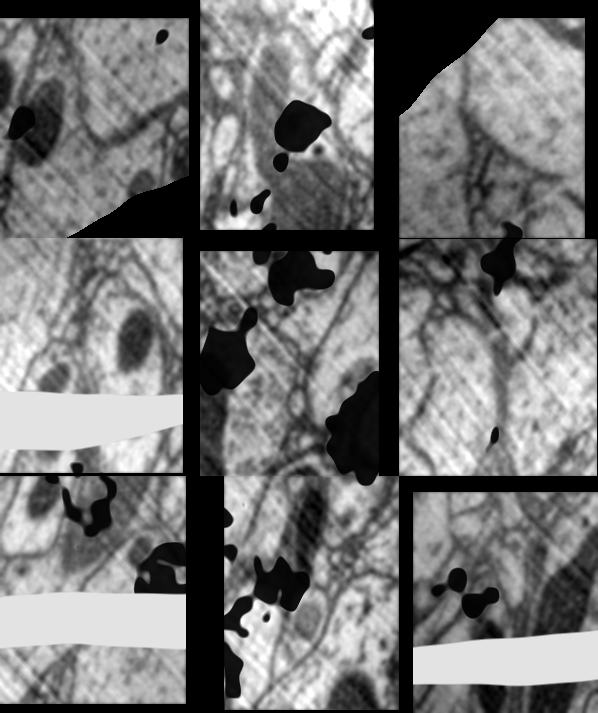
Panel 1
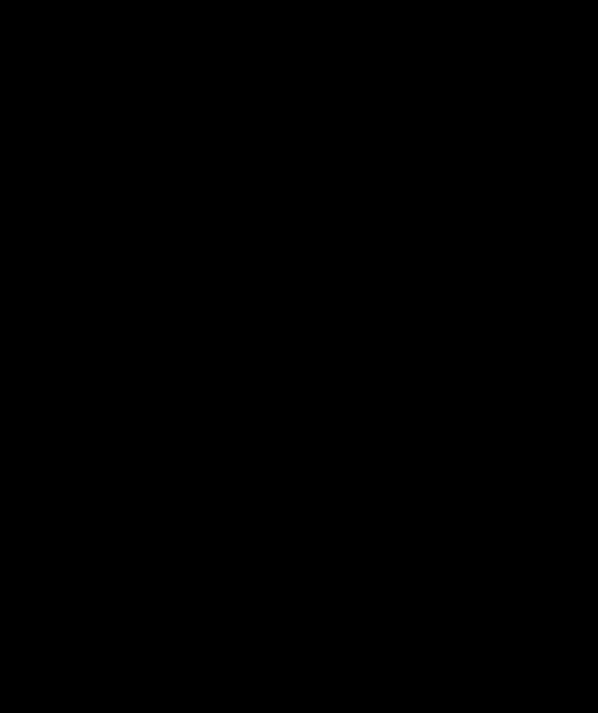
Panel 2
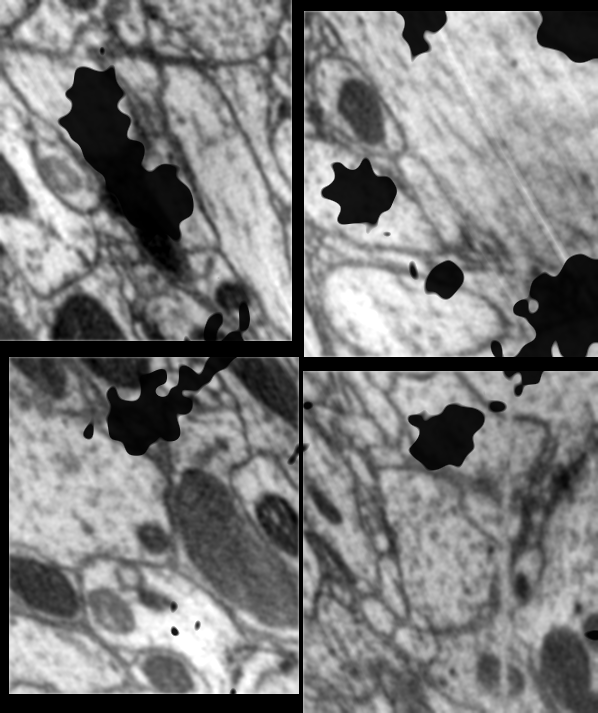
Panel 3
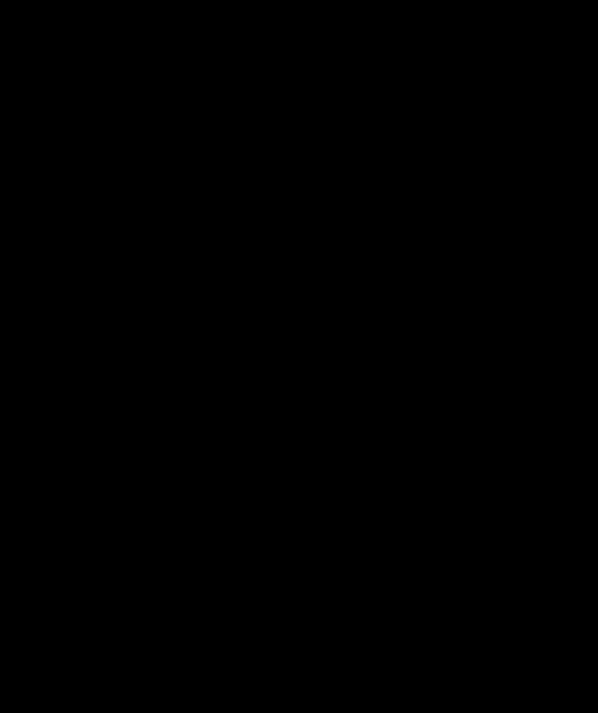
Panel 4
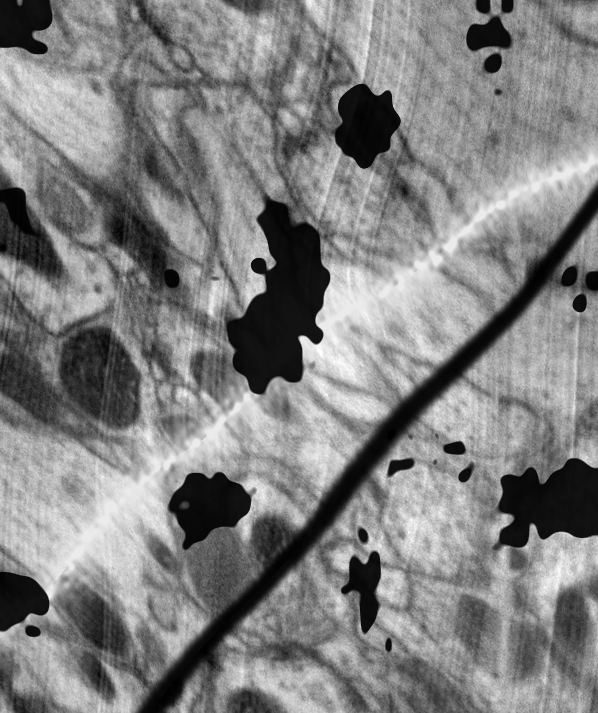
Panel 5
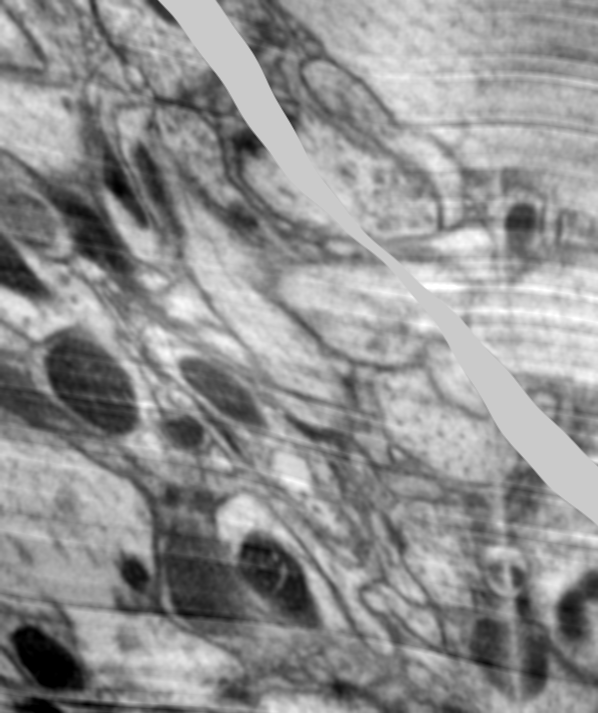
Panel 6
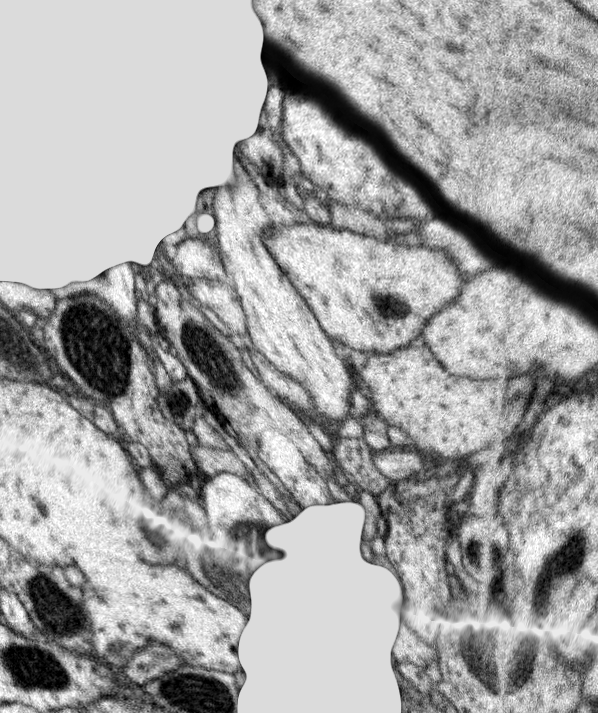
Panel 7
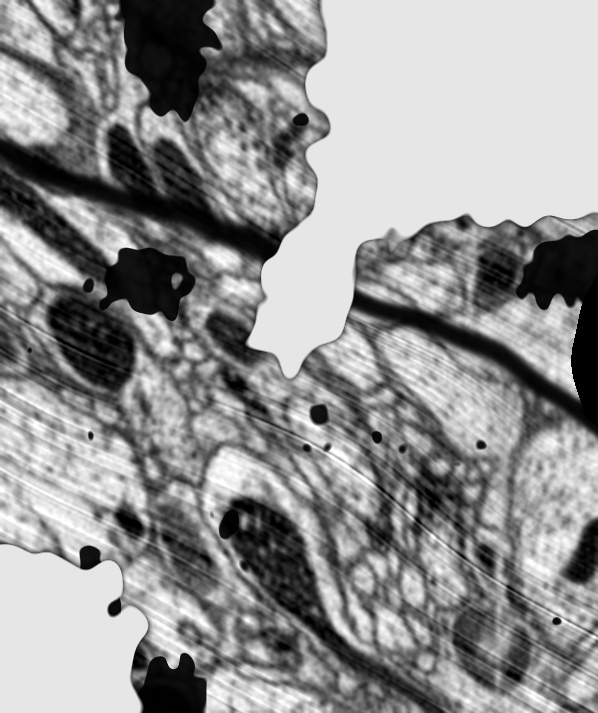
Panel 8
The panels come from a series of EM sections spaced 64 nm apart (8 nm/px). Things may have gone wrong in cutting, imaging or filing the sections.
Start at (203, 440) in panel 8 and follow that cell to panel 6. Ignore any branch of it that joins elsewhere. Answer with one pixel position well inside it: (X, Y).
(245, 480)

